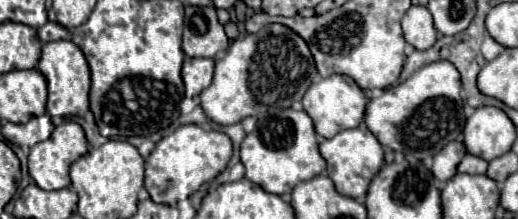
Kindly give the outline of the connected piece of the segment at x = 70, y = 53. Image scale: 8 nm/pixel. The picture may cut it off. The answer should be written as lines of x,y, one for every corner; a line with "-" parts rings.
57,40
57,42
47,42
43,44
43,54
37,64
37,70
45,76
47,86
49,86
49,102
47,102
47,112
49,116
61,116
61,118
71,118
71,116
85,116
89,112
89,64
77,44
71,40

